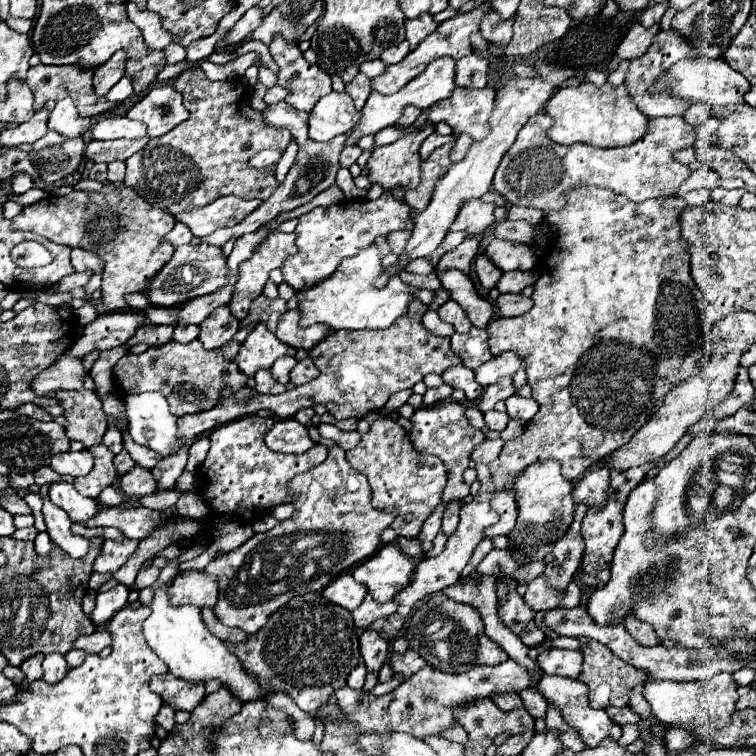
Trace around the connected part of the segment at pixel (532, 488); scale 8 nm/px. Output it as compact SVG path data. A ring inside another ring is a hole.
M540 460L528 466L528 470L524 470L518 482L514 482L514 490L518 498L518 522L516 528L508 534L508 538L514 550L514 560L518 564L524 564L544 558L552 550L552 544L564 536L572 522L576 502L572 498L572 482L562 476L558 460ZM554 510L562 510L562 520L554 518Z

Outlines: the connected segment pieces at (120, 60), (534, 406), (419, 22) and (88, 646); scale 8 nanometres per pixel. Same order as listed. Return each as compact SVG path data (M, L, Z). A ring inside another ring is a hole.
M118 50L116 54L112 54L112 58L108 62L104 62L102 66L96 68L96 72L94 72L94 90L96 90L96 94L106 96L108 90L124 76L126 58L128 58L128 52Z
M518 394L506 398L506 410L512 420L528 422L538 412L538 402L534 398L522 398Z
M422 14L414 20L406 20L406 40L410 42L410 48L414 50L436 28L438 28L438 24L432 20L430 14Z
M96 630L94 634L80 636L74 642L74 648L82 648L88 654L98 654L106 646L112 646L112 634L108 630Z

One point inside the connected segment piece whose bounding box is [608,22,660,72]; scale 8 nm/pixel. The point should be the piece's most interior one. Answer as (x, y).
(636, 42)

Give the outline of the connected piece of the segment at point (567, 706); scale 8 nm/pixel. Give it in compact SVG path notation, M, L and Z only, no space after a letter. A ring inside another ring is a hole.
M544 674L540 678L536 690L546 698L546 702L550 702L552 706L556 706L562 712L564 722L580 734L580 738L584 740L586 746L598 746L606 736L610 736L614 740L620 738L620 726L616 726L608 718L606 710L602 710L602 708L596 710L588 704L588 686L584 682L572 680L572 678L566 678L566 676L548 676L548 674Z

